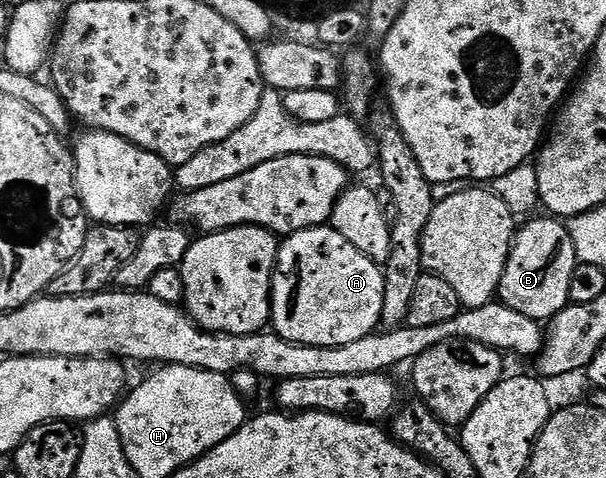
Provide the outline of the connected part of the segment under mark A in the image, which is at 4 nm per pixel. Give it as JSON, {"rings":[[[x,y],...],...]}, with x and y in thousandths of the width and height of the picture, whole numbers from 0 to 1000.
{"rings":[[[550,475],[477,490],[460,510],[459,548],[446,594],[446,680],[450,695],[482,718],[508,726],[561,726],[568,718],[587,718],[587,709],[601,709],[625,686],[634,642],[635,582],[625,548],[587,525],[587,517],[581,517],[581,508],[574,508],[574,500],[568,500],[568,492]]]}

